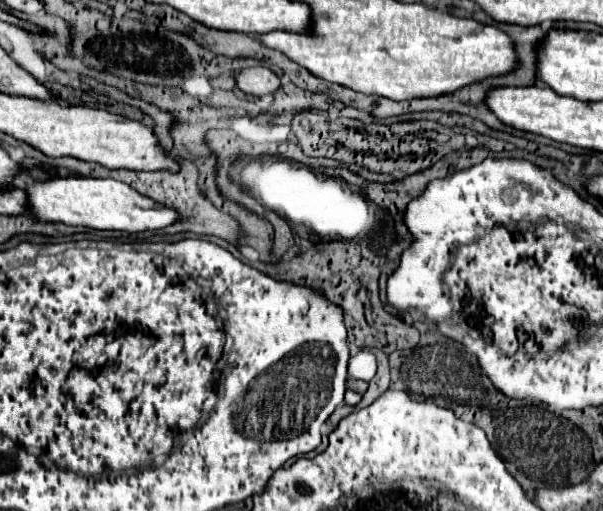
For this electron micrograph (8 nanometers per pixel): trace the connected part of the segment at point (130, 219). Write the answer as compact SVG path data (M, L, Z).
M55 178L37 182L27 188L31 212L43 222L61 222L67 226L85 226L93 230L119 230L119 232L153 232L175 224L181 216L173 208L139 196L135 188L119 180L99 178Z

